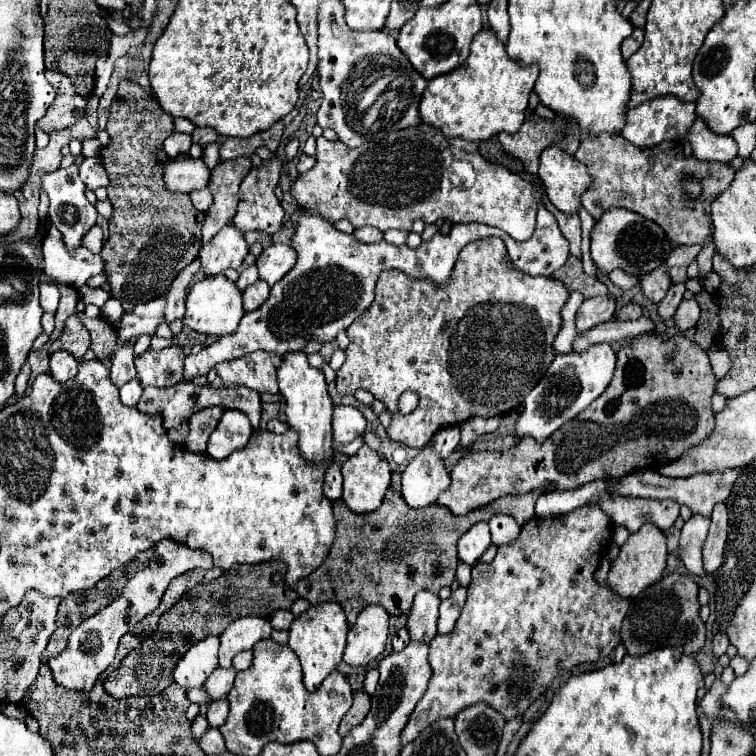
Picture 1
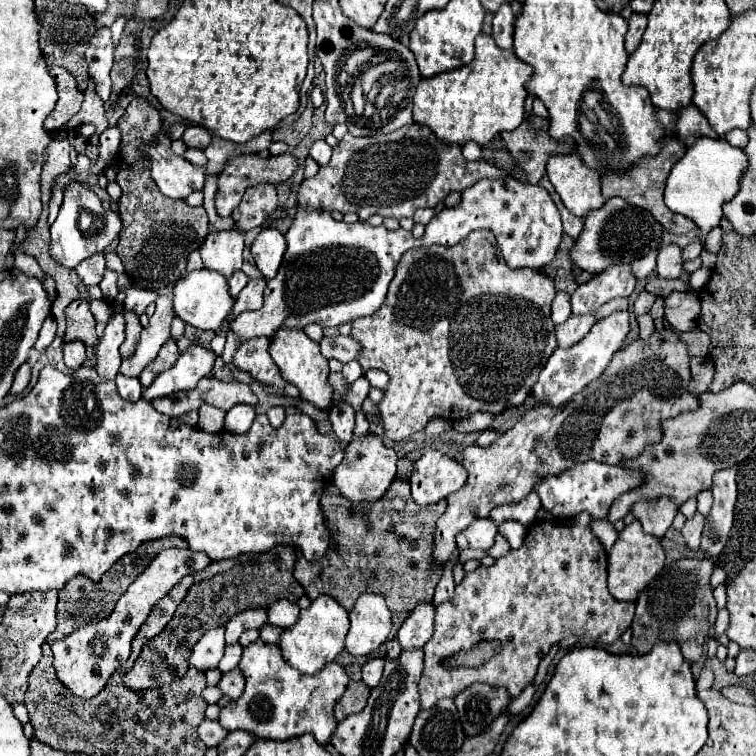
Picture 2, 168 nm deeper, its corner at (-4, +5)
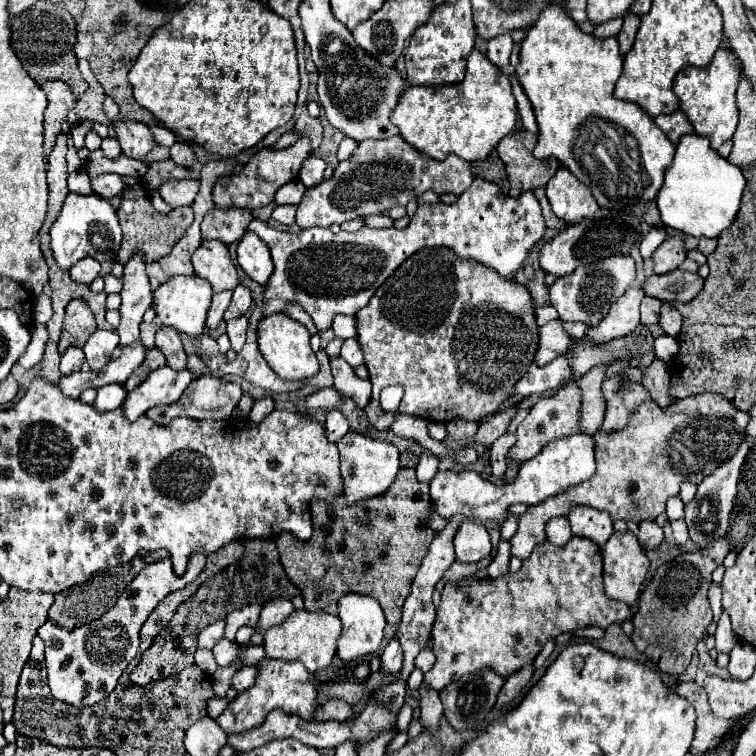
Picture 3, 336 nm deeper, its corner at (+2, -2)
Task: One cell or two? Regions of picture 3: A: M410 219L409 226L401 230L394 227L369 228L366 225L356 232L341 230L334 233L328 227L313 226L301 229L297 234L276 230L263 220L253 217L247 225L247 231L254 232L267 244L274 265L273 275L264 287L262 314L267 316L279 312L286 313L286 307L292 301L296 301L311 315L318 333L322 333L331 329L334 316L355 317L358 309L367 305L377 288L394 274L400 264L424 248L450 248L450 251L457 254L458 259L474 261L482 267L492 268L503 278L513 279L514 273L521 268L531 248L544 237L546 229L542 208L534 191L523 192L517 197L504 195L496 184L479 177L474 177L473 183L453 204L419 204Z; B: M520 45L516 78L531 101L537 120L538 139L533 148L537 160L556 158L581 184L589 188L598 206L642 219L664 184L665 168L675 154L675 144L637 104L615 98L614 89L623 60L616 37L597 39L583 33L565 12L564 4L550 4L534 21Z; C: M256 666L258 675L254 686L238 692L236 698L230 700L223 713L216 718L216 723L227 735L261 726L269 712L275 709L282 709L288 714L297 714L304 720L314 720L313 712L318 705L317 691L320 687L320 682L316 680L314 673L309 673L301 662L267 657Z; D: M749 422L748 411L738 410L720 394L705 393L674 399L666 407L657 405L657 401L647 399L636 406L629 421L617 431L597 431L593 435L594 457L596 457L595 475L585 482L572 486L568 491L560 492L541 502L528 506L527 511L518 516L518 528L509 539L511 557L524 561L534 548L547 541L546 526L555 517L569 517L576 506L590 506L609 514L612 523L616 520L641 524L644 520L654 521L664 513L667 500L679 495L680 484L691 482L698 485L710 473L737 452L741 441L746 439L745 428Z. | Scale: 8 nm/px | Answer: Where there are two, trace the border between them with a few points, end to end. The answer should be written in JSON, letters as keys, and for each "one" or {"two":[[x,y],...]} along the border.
{"A":"one","B":"one","C":"one","D":"one"}

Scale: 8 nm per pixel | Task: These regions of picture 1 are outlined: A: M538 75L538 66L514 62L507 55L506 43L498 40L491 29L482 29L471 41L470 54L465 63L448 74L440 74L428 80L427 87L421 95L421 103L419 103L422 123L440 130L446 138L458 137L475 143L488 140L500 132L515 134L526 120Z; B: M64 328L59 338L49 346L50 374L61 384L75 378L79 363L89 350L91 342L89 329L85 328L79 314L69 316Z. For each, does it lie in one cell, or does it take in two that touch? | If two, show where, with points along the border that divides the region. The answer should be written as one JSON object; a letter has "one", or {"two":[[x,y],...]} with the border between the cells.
{"A":"one","B":{"two":[[50,354],[62,349],[68,351],[79,361]]}}

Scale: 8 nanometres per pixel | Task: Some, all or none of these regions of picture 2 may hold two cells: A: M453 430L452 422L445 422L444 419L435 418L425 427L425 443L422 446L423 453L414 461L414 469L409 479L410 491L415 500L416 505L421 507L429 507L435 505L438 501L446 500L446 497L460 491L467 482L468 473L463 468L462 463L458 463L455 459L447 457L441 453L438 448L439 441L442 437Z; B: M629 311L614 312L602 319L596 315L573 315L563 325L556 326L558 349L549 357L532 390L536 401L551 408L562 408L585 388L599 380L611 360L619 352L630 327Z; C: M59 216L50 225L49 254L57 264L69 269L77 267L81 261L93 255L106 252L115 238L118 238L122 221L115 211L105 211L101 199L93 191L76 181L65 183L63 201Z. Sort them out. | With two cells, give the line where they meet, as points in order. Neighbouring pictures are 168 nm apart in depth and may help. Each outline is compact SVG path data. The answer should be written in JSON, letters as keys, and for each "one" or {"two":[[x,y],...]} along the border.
{"A":"one","B":{"two":[[599,319],[581,340],[565,348],[558,347]]},"C":"one"}

